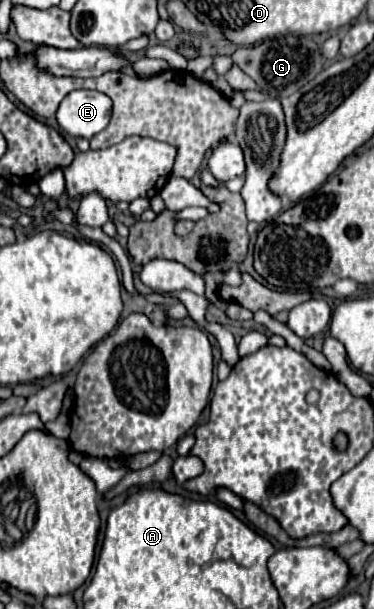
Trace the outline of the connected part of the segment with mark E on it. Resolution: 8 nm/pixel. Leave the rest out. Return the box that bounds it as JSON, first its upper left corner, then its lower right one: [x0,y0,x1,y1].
[57,90,111,138]

